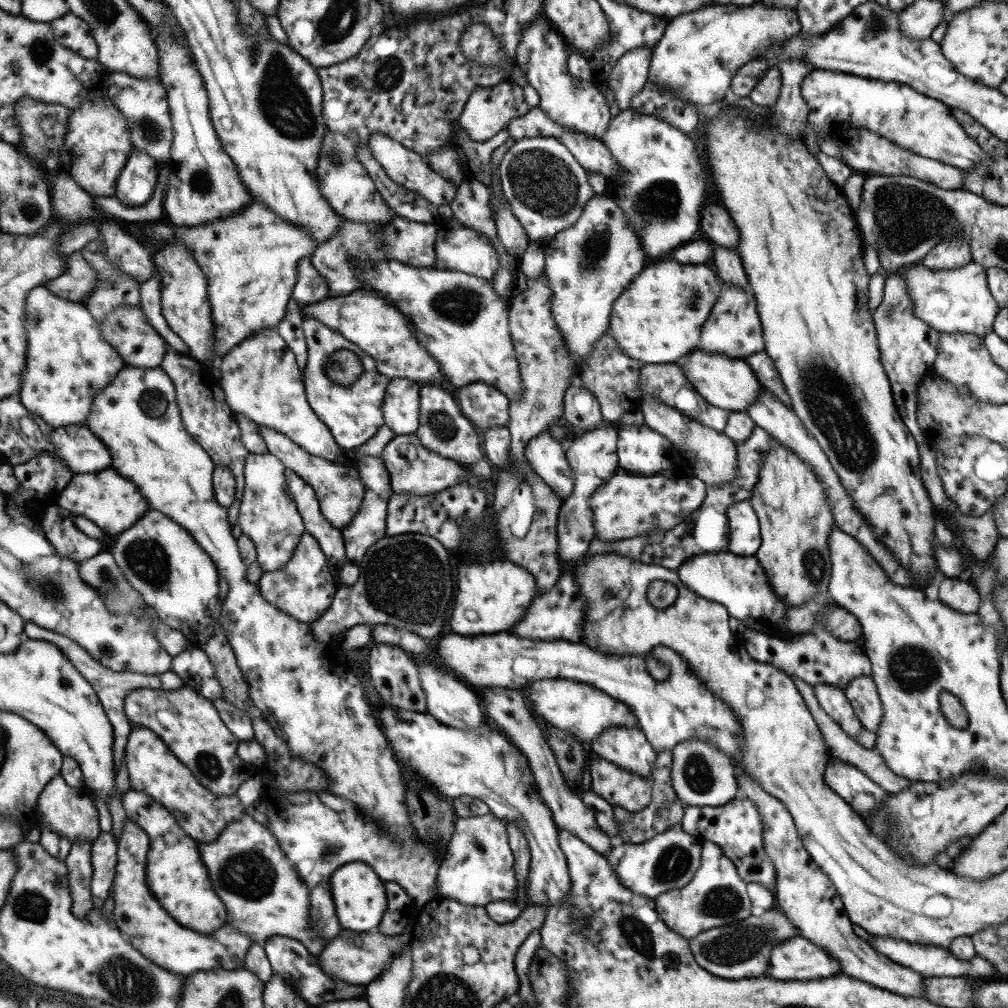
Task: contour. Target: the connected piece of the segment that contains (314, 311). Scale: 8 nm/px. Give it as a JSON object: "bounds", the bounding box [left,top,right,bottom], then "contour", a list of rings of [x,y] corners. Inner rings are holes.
{"bounds":[301,288,444,385],"contour":[[[361,288],[351,291],[347,295],[327,297],[325,300],[316,303],[301,304],[301,319],[303,319],[303,316],[314,318],[317,323],[324,324],[327,328],[338,332],[345,340],[356,344],[373,359],[377,373],[387,377],[387,379],[403,378],[420,385],[444,385],[439,365],[437,365],[435,359],[428,352],[423,350],[422,346],[418,345],[404,316],[395,308],[395,305],[390,300],[381,298],[378,294],[379,292]]]}

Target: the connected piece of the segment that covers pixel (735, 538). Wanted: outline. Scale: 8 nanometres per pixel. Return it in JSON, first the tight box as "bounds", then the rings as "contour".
{"bounds":[725,500,760,557],"contour":[[[748,500],[729,505],[725,516],[729,534],[726,550],[740,557],[754,556],[760,545],[760,530]]]}

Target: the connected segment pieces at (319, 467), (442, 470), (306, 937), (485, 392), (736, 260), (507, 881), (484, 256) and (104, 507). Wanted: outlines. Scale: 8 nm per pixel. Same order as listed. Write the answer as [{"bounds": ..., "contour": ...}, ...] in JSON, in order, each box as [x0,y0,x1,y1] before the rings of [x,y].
[{"bounds":[257,425,364,529],"contour":[[[257,425],[259,434],[263,438],[268,453],[277,457],[281,464],[292,470],[303,482],[314,490],[321,514],[325,520],[336,529],[342,529],[349,524],[349,521],[355,516],[364,494],[364,486],[361,482],[358,470],[354,463],[331,462],[324,458],[319,458],[305,452],[299,445],[295,445],[287,436],[267,429],[265,426]]]},{"bounds":[379,434,486,497],"contour":[[[415,434],[395,435],[383,447],[379,458],[388,472],[390,489],[395,494],[409,494],[419,497],[434,494],[461,481],[468,485],[475,485],[478,489],[484,489],[483,486],[486,483],[475,477],[469,464],[457,462],[450,458],[443,458],[423,448]]]},{"bounds":[197,814,326,955],"contour":[[[243,814],[223,827],[211,843],[197,843],[200,860],[206,868],[211,888],[225,907],[226,922],[255,943],[271,936],[298,940],[312,955],[326,945],[309,926],[309,894],[294,866],[287,861],[271,831]]]},{"bounds":[455,383,509,434],"contour":[[[472,383],[455,389],[456,404],[481,434],[491,428],[507,428],[509,401],[491,385]]]},{"bounds":[712,246,750,291],"contour":[[[714,246],[712,259],[715,264],[715,270],[717,270],[717,276],[722,282],[750,291],[750,284],[736,249]]]},{"bounds":[436,813,516,907],"contour":[[[491,813],[483,816],[456,817],[453,832],[436,876],[436,892],[463,905],[485,907],[496,900],[513,901],[516,897],[513,856],[506,828]]]},{"bounds":[433,227,499,280],"contour":[[[469,227],[436,228],[434,241],[435,260],[433,268],[458,270],[465,274],[491,280],[499,266],[498,256],[492,242],[480,232]]]},{"bounds":[55,470,145,534],"contour":[[[113,470],[75,474],[58,495],[55,507],[58,510],[65,508],[75,516],[83,516],[83,518],[95,522],[105,534],[123,532],[145,512],[145,502],[141,500],[137,488],[131,482],[127,482],[125,478],[121,478],[119,474],[115,474]]]}]

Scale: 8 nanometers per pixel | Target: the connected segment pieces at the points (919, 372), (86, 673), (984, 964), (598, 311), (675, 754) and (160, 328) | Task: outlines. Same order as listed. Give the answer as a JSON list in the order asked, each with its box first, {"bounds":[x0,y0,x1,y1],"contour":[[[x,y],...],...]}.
[{"bounds":[872,275,939,445],"contour":[[[885,275],[882,288],[882,301],[872,310],[872,321],[876,332],[881,367],[888,379],[893,403],[903,421],[903,425],[913,436],[916,445],[929,439],[917,425],[915,412],[917,408],[917,385],[919,380],[932,367],[937,354],[939,333],[927,323],[919,320],[912,313],[912,302],[906,293],[902,275]]]},{"bounds":[24,621,183,771],"contour":[[[29,621],[24,623],[24,634],[29,639],[43,640],[55,645],[68,658],[68,661],[75,667],[75,670],[92,686],[99,704],[103,707],[104,713],[112,726],[112,765],[115,771],[118,770],[121,764],[124,746],[131,726],[123,712],[124,698],[127,696],[127,693],[130,690],[139,688],[175,690],[183,686],[181,678],[170,670],[154,675],[144,675],[129,671],[113,672],[105,668],[102,664],[99,664],[84,648],[75,646],[75,642],[71,642],[70,638],[52,633],[50,630],[41,628]]]},{"bounds":[871,935,995,978],"contour":[[[873,935],[871,946],[877,952],[881,952],[883,956],[891,958],[891,962],[907,966],[921,976],[953,976],[953,978],[957,978],[957,976],[993,976],[995,974],[993,966],[987,962],[987,959],[975,956],[975,958],[971,958],[971,962],[961,962],[961,960],[953,958],[945,948],[939,948],[939,946],[919,946],[919,944],[913,946],[913,944],[907,944],[901,940],[893,940],[893,938],[879,935]]]},{"bounds":[542,192,646,374],"contour":[[[610,192],[591,197],[579,218],[569,228],[554,234],[543,247],[542,272],[553,294],[550,313],[578,374],[592,344],[607,333],[613,300],[643,270],[646,256],[634,227]]]},{"bounds":[670,739,737,806],"contour":[[[687,739],[671,750],[670,783],[676,797],[689,806],[723,806],[735,799],[737,782],[734,767],[727,753],[720,751],[707,739]]]},{"bounds":[138,274,188,355],"contour":[[[155,274],[138,285],[142,314],[157,334],[179,354],[188,355],[188,346],[167,326],[160,307],[161,279]]]}]

